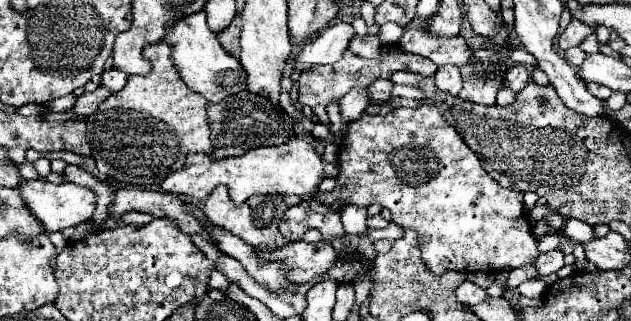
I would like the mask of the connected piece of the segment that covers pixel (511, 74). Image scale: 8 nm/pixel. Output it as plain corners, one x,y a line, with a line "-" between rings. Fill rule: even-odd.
514,65
504,75
504,87
512,89
514,93
520,93
528,81
530,81
530,75
528,75
524,65

